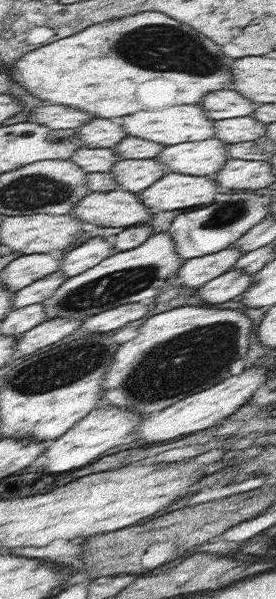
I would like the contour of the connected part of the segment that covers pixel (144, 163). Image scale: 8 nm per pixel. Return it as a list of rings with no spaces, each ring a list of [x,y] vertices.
[[[157,157],[121,160],[111,170],[120,188],[136,194],[145,191],[168,172],[169,168]]]

